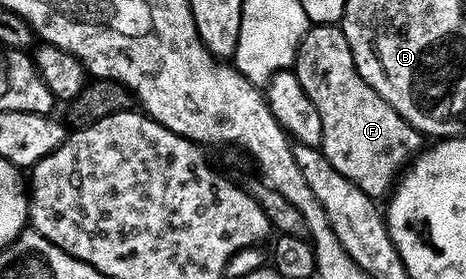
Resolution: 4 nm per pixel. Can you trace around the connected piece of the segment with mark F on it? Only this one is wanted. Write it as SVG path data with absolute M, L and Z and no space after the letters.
M312 24L296 51L294 71L306 98L314 102L314 110L318 110L318 118L322 118L322 142L319 149L324 157L342 174L342 178L350 178L358 190L362 190L373 198L384 198L391 193L398 177L407 169L410 161L421 151L422 133L413 124L406 122L358 74L358 66L354 66L354 54L350 50L350 42L346 42L343 27L334 24Z

